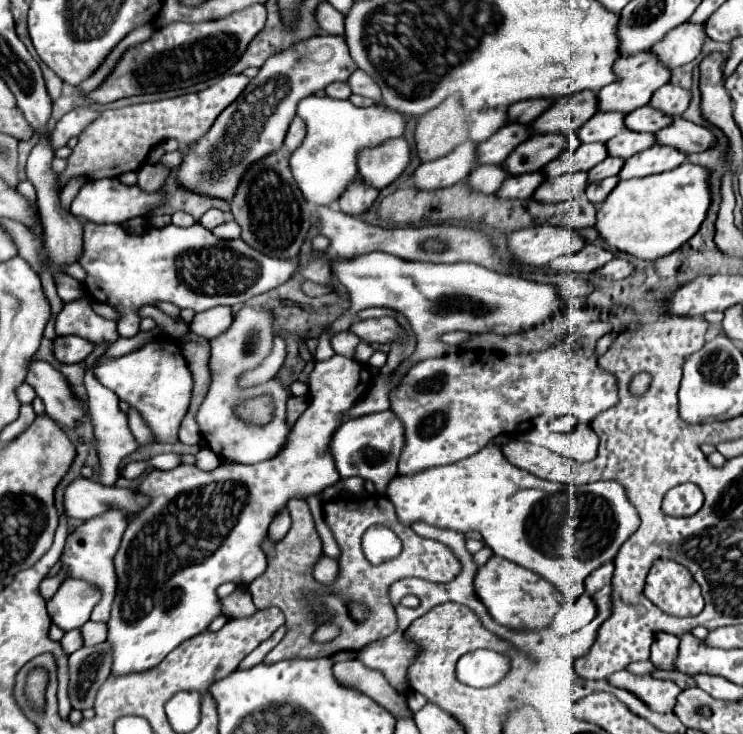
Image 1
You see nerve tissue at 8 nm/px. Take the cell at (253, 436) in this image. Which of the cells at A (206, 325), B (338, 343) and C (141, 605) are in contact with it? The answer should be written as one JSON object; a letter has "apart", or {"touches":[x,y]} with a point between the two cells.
{"A":{"touches":[225,331]},"B":"apart","C":{"touches":[265,459]}}

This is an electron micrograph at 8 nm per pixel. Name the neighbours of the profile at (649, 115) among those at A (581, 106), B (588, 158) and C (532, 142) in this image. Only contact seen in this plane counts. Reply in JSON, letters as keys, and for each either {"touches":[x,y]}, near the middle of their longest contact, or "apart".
{"A":"apart","B":"apart","C":"apart"}

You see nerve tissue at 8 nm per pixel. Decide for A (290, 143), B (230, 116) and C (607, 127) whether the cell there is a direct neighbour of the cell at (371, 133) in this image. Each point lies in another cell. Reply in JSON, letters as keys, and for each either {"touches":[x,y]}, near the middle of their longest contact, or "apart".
{"A":{"touches":[305,134]},"B":{"touches":[300,100]},"C":"apart"}

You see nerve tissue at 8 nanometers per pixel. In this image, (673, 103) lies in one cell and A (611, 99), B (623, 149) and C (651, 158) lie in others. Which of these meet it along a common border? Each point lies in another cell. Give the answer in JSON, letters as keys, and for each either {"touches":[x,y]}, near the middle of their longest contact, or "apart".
{"A":{"touches":[656,90]},"B":"apart","C":"apart"}

